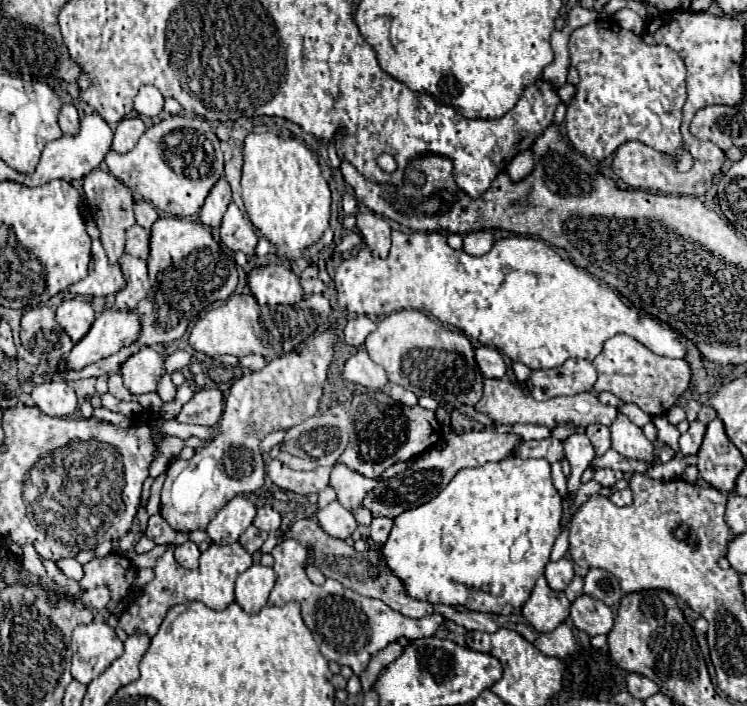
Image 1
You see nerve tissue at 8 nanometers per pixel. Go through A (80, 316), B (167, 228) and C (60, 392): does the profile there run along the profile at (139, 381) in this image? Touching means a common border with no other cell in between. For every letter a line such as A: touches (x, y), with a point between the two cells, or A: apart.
A: apart
B: touches (134, 353)
C: apart

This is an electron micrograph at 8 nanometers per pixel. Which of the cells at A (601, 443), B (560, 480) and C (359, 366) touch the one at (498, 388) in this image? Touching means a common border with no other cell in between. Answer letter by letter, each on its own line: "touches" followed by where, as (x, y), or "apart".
A: touches (598, 423)
B: apart
C: apart

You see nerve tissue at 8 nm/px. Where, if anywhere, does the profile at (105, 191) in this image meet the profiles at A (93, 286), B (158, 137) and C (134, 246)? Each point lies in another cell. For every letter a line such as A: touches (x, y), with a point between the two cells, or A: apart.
A: touches (105, 253)
B: touches (123, 183)
C: touches (125, 236)

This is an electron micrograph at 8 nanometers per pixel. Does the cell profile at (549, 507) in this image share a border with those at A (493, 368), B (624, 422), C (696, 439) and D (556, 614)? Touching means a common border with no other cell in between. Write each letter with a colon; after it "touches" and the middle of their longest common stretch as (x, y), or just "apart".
A: apart
B: apart
C: apart
D: touches (531, 590)

